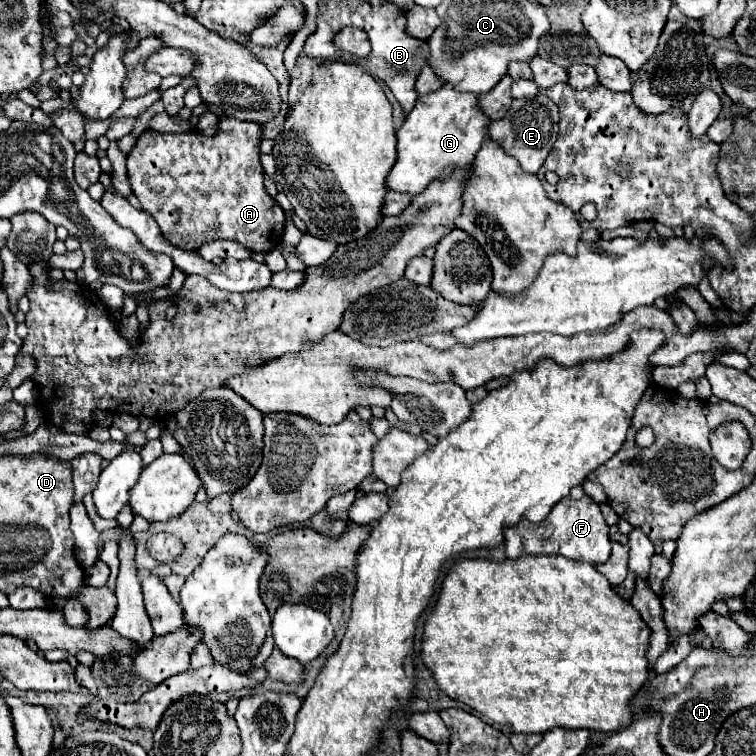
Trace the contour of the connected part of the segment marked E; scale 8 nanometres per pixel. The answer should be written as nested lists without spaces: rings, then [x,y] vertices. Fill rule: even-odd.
[[[544,91],[534,97],[514,99],[512,109],[506,113],[506,117],[490,123],[490,139],[500,143],[500,147],[504,147],[508,155],[516,157],[522,171],[528,173],[538,173],[552,145],[556,143],[556,137],[558,137],[558,107],[554,107],[554,103],[544,95]]]

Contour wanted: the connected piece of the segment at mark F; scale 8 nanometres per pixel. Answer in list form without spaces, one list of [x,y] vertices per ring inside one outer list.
[[[574,487],[568,497],[558,501],[550,515],[540,523],[530,523],[522,519],[514,527],[506,527],[506,557],[520,559],[522,555],[562,555],[574,561],[586,561],[592,565],[606,563],[610,557],[610,528],[600,515],[598,505],[582,491],[582,487]]]

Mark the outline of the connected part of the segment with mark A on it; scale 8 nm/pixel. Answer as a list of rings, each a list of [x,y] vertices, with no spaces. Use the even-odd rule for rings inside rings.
[[[228,115],[218,119],[218,131],[212,137],[202,135],[196,129],[172,135],[146,129],[126,157],[130,187],[144,211],[156,219],[163,236],[178,249],[198,251],[206,241],[232,239],[250,251],[266,253],[282,241],[284,211],[264,189],[260,143],[262,127],[258,123],[236,121]]]

